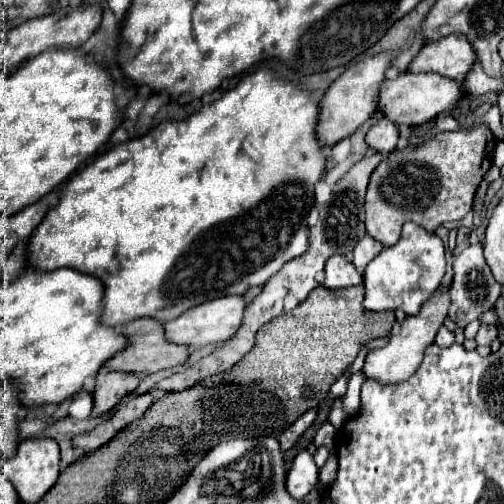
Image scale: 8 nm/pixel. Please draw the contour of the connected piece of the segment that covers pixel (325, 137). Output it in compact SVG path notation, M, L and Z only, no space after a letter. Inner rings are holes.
M379 52L375 56L367 56L355 64L351 64L325 92L321 100L321 112L319 112L319 140L323 140L327 146L349 138L365 120L369 120L377 112L379 102L379 90L385 80L385 72L393 62L391 52Z

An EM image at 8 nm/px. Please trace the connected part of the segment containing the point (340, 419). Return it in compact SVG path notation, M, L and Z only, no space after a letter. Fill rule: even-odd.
M335 400L333 410L331 410L331 414L329 414L329 422L331 422L335 428L341 428L341 426L345 424L345 420L347 420L347 416L345 416L343 410L341 410L341 400Z

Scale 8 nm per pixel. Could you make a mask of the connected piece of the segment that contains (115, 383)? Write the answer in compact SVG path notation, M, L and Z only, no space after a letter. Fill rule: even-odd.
M101 370L97 374L97 384L95 384L95 406L93 406L93 416L101 416L109 412L113 406L119 404L119 400L133 392L141 382L139 374L133 372L107 372Z

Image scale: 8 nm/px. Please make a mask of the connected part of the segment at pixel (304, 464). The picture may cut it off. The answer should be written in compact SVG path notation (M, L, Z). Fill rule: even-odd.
M303 450L293 460L289 472L287 472L287 490L295 500L303 500L317 484L319 468L315 466L313 456Z

